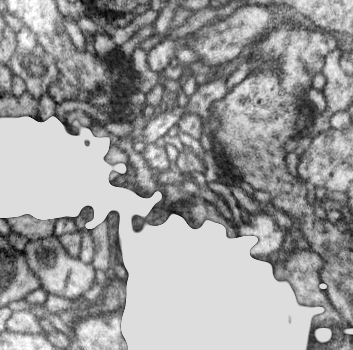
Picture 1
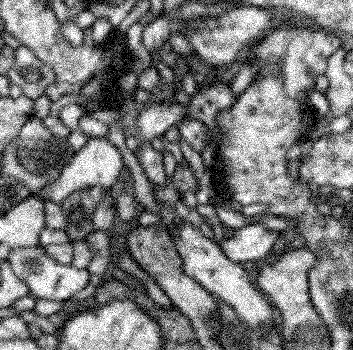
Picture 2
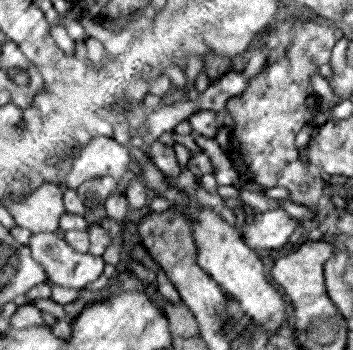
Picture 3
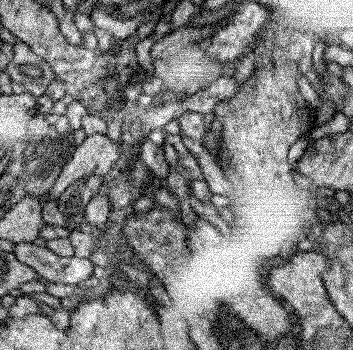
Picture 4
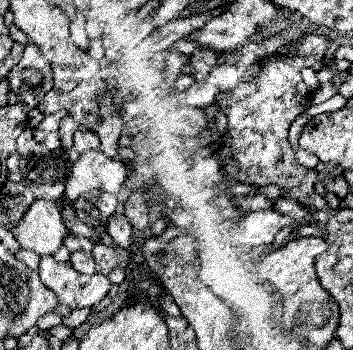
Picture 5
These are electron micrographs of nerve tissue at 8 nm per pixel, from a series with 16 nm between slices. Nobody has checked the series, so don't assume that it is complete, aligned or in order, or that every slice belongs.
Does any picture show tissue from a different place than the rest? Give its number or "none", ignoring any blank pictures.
none

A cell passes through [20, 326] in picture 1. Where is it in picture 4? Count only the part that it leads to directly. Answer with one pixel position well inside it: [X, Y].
[26, 305]

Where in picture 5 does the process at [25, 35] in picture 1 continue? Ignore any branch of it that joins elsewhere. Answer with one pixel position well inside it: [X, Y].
[32, 75]

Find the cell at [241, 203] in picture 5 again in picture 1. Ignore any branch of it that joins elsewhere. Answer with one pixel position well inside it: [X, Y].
[245, 200]

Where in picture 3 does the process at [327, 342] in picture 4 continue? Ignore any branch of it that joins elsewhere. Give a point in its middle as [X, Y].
[322, 331]

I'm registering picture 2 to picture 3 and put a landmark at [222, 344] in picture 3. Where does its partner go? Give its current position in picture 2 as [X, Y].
[218, 349]

